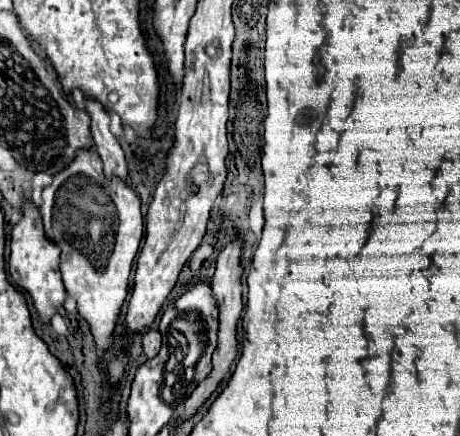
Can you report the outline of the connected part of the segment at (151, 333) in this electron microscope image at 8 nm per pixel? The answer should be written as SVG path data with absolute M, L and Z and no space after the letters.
M149 328L143 334L143 352L147 354L147 358L155 358L159 354L161 348L161 334L155 328Z

